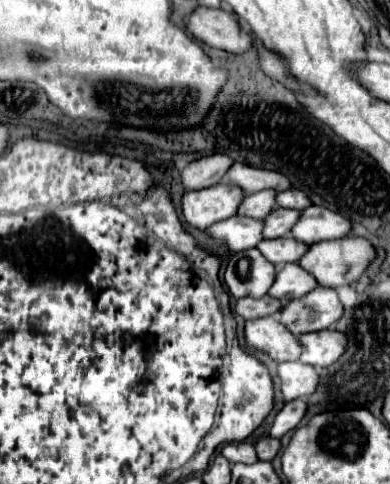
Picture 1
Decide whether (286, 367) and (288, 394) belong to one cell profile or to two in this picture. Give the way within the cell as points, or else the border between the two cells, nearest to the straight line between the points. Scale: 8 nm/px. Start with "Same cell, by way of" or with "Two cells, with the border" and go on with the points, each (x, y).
Same cell, by way of (293, 381)

